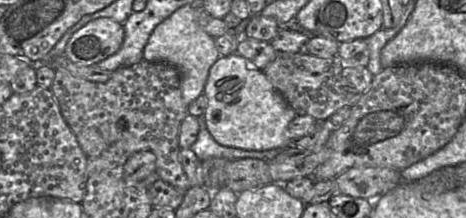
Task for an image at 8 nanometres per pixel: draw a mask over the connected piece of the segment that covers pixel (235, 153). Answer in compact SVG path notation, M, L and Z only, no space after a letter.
M197 117L197 119L199 123L199 133L197 140L190 149L201 161L210 158L223 158L228 160L235 160L240 158L256 158L263 161L270 161L282 150L243 150L220 145L215 141L215 139L208 131L204 118Z

